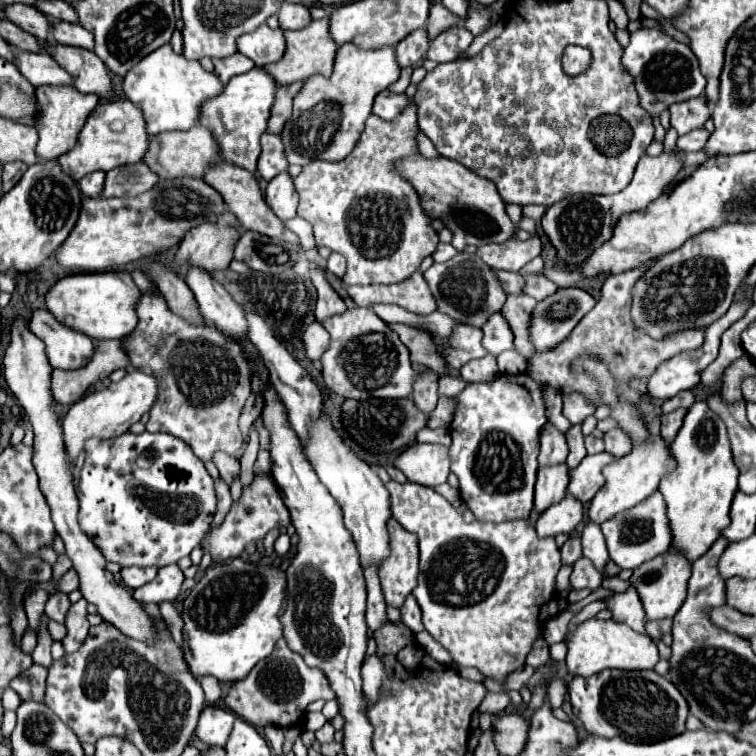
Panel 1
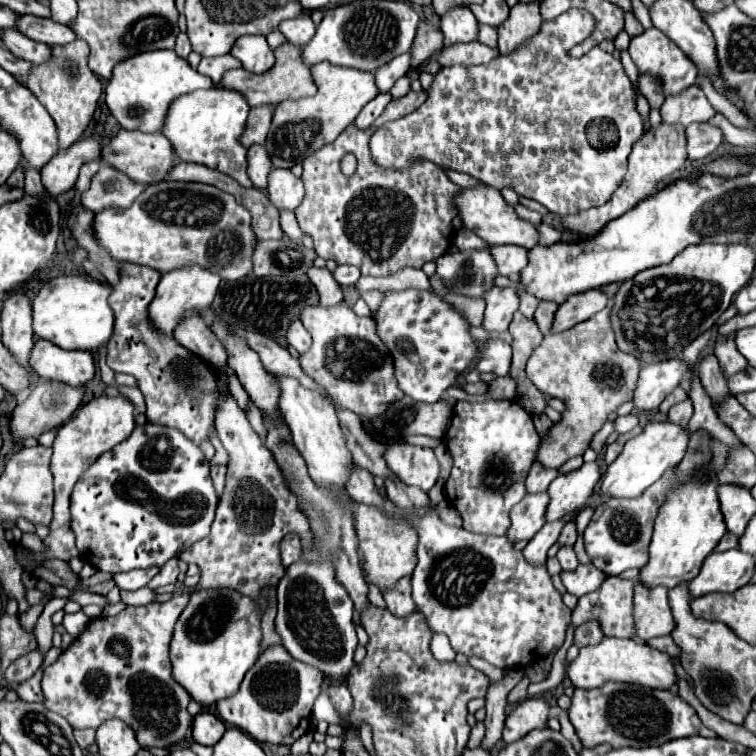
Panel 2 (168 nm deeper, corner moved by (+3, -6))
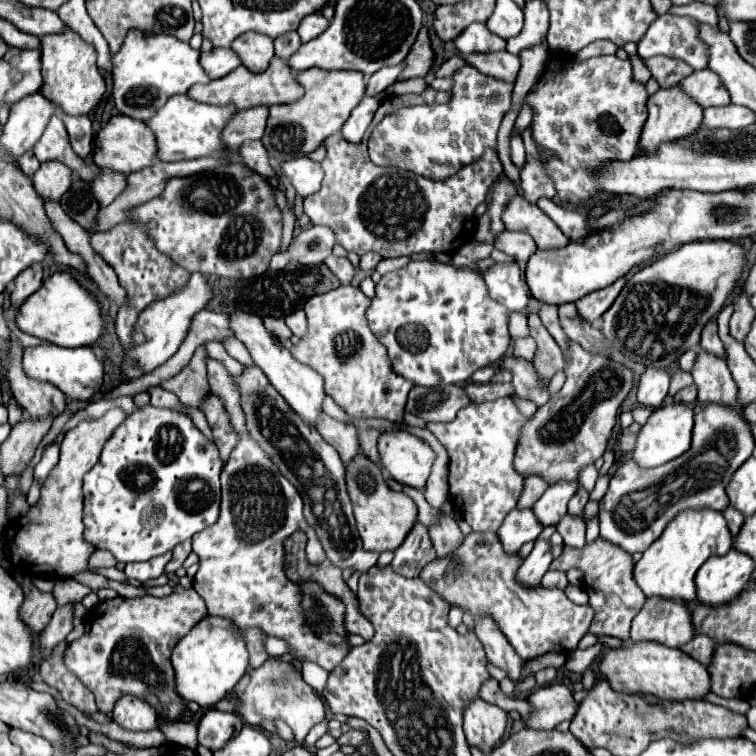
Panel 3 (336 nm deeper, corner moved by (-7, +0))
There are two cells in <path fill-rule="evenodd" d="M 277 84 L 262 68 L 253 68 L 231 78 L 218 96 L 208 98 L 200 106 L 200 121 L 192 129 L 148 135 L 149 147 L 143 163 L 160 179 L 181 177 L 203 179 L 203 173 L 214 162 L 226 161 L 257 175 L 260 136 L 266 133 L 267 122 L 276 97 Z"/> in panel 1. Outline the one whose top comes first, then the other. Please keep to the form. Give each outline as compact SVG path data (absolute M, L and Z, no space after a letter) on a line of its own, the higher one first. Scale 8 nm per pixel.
M253 68L231 78L218 96L208 98L200 106L198 125L206 126L217 143L220 161L230 162L257 175L260 136L266 133L267 122L276 97L277 84L262 68Z
M195 125L185 131L167 131L162 134L148 135L149 147L144 154L143 163L156 172L160 179L181 177L203 179L203 173L214 162L220 161L217 143L206 126Z

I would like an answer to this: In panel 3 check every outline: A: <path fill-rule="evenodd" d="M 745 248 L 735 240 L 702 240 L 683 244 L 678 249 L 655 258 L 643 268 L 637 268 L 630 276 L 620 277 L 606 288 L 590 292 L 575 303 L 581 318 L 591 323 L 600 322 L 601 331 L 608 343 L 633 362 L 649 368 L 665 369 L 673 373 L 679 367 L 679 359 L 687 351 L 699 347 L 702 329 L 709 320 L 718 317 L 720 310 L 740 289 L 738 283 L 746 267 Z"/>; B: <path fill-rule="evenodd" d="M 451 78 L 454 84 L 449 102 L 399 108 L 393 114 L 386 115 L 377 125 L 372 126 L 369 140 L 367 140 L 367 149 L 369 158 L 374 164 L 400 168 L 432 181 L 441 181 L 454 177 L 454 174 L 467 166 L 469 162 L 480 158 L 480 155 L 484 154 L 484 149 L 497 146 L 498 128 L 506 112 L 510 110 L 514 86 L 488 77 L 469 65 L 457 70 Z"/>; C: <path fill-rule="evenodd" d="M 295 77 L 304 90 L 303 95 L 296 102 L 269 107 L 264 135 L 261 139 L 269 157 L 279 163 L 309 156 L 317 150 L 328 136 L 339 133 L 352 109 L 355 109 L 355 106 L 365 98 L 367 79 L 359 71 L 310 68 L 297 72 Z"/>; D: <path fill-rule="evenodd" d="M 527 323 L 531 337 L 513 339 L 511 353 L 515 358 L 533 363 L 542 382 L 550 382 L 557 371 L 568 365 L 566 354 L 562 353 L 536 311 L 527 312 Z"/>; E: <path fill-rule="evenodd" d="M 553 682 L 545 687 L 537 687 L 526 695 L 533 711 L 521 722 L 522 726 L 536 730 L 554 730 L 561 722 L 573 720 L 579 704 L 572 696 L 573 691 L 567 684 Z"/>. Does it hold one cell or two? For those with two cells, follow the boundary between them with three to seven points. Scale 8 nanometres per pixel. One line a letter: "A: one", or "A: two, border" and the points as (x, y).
A: two, border (628, 276), (619, 294), (600, 317), (600, 321)
B: one
C: one
D: two, border (531, 336), (536, 344), (533, 362)
E: one

